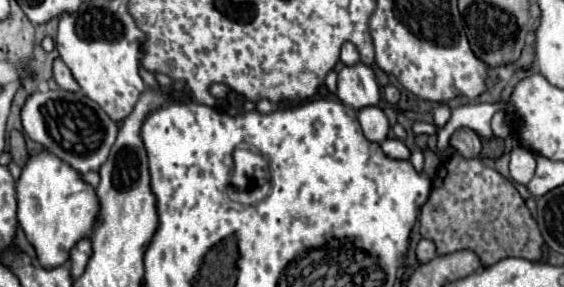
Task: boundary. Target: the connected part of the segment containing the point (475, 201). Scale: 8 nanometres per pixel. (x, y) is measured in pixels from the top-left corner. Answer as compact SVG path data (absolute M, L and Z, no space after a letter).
M453 155L433 179L431 195L421 207L421 235L435 241L439 255L473 249L485 267L505 257L539 261L543 237L519 191L495 169L475 167L475 163L465 161L463 155Z

